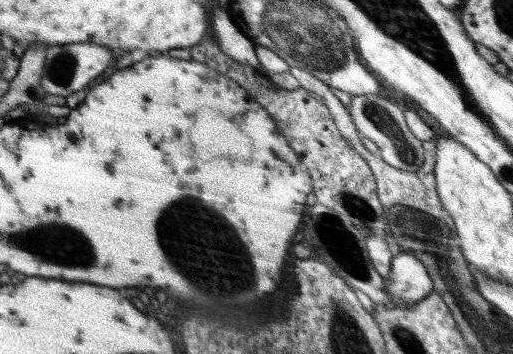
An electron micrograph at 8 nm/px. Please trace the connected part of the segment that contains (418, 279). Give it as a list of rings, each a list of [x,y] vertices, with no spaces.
[[[401,252],[392,259],[383,289],[395,299],[388,308],[403,308],[403,304],[422,302],[432,292],[432,279],[425,266],[410,253]]]

